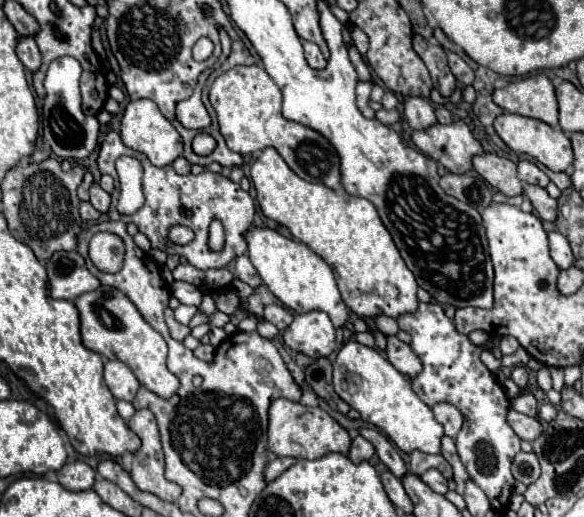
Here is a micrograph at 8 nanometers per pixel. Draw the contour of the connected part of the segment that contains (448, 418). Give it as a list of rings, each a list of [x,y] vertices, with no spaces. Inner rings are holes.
[[[447,402],[435,404],[433,414],[435,414],[435,420],[445,428],[445,436],[455,438],[463,426],[463,414],[453,404],[447,404]]]

